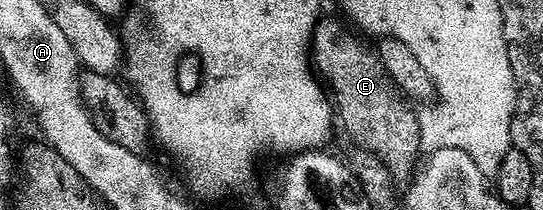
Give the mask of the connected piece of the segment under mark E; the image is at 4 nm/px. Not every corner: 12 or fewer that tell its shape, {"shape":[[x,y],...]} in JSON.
{"shape":[[319,20],[312,61],[336,117],[392,169],[423,144],[377,48]]}

